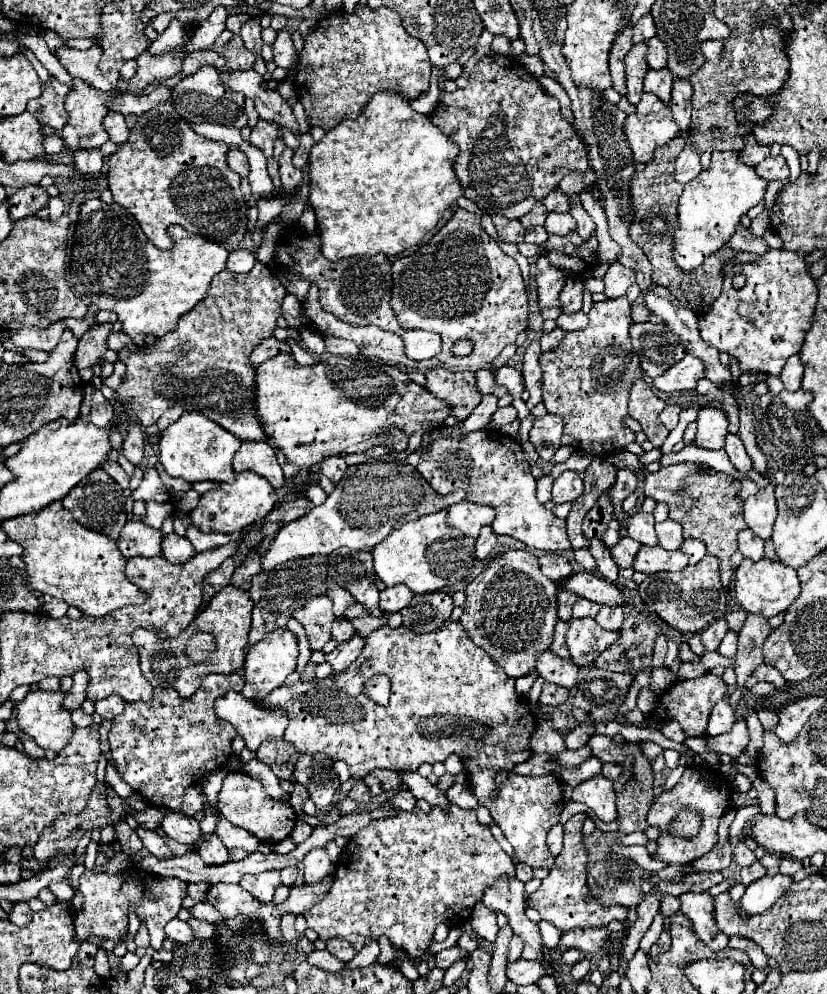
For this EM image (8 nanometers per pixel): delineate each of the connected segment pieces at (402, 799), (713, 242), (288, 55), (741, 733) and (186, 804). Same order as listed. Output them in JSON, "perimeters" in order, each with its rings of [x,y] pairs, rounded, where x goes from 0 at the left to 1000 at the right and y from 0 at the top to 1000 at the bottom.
{"perimeters":[[[[482,794],[470,806],[466,806],[466,810],[480,812],[480,814],[497,816],[503,811],[504,804],[499,802],[499,798],[495,794]]],[[[865,152],[860,156],[857,170],[848,172],[838,182],[828,186],[828,192],[819,208],[819,232],[814,236],[814,263],[819,269],[833,277],[850,267],[850,263],[869,253],[877,242],[889,234],[896,218],[915,206],[925,196],[927,184],[891,160],[886,152]]],[[[337,31],[335,35],[335,41],[330,43],[330,61],[337,65],[337,67],[345,67],[349,69],[357,61],[357,49],[354,49],[354,39],[352,39],[352,33],[349,31]]],[[[901,723],[891,725],[886,735],[877,737],[877,739],[867,739],[867,741],[860,741],[855,739],[852,741],[852,752],[855,756],[865,756],[865,758],[879,758],[879,760],[886,760],[891,762],[901,749],[906,745],[906,737],[903,737],[903,729],[901,729]]],[[[231,790],[224,794],[224,800],[221,800],[221,812],[219,812],[219,818],[233,822],[238,816],[245,814],[245,796],[241,790]]]]}

